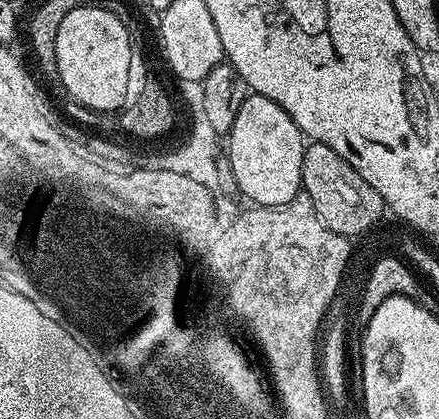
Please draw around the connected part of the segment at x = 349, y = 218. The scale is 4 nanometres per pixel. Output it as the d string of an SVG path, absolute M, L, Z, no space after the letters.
M311 141L304 146L301 177L302 190L309 197L317 217L321 217L321 221L326 227L333 229L333 233L368 234L374 228L371 226L382 217L383 211L385 215L385 204L377 189L373 189L373 185L369 185L369 181L365 181L365 177L361 177L361 173L357 173L353 165L349 165L349 161L337 157L337 153L329 149L329 145Z

